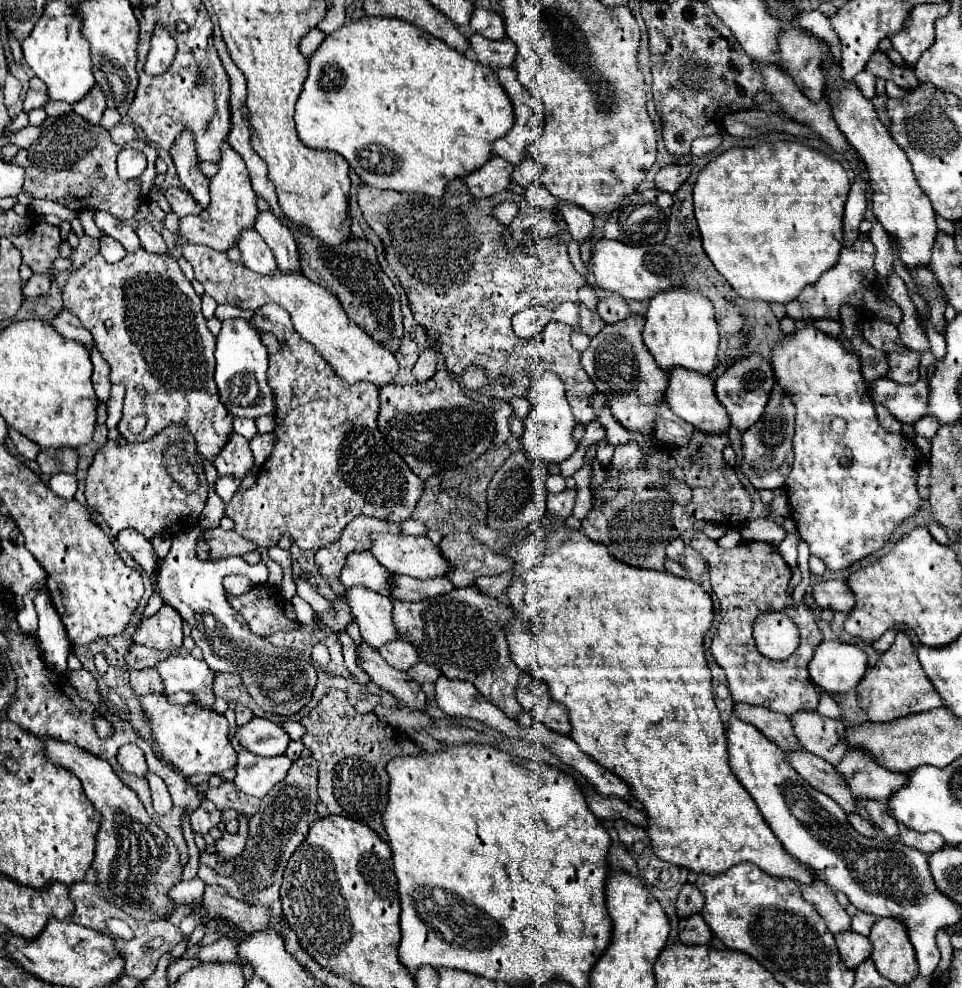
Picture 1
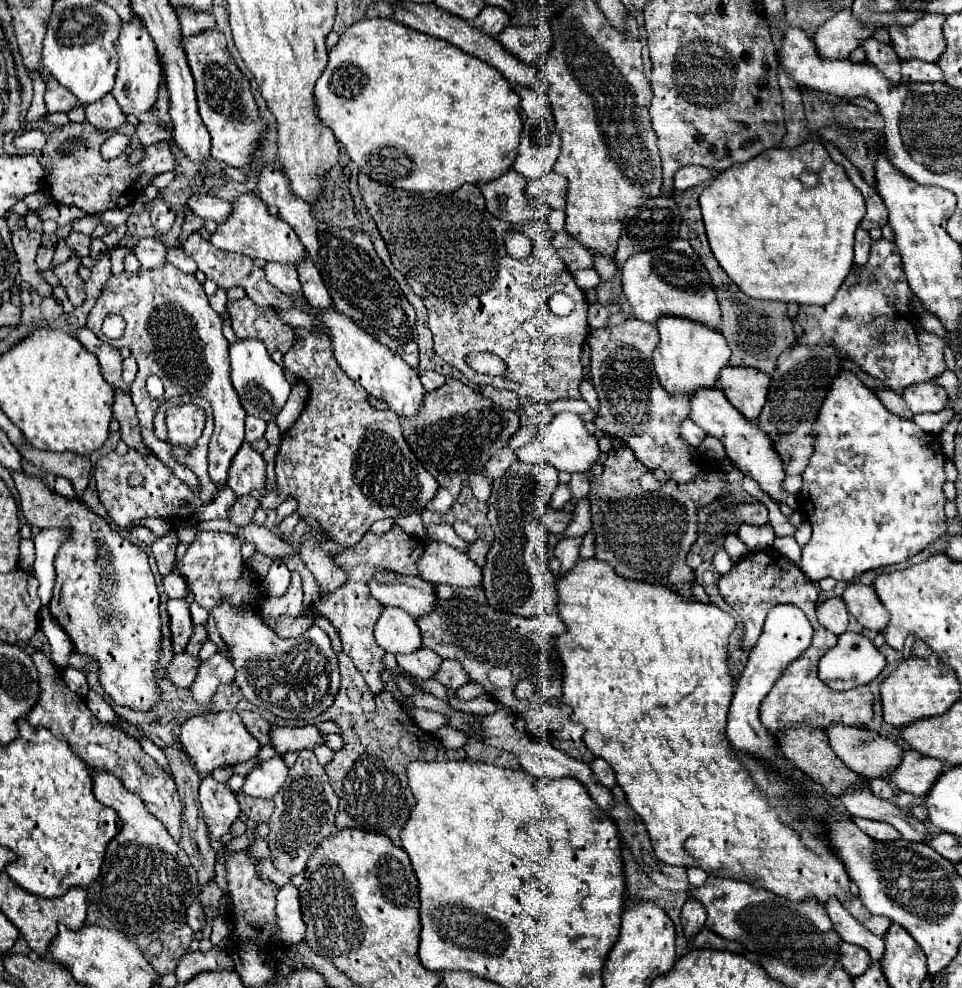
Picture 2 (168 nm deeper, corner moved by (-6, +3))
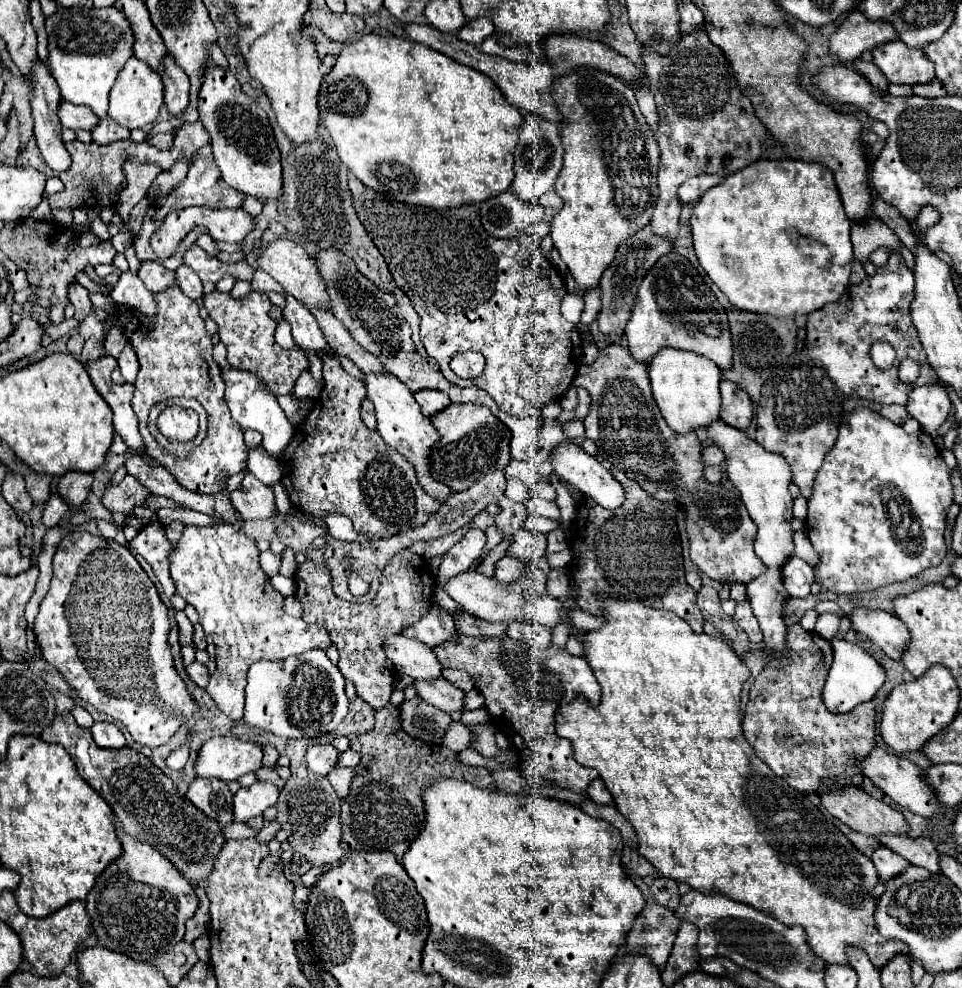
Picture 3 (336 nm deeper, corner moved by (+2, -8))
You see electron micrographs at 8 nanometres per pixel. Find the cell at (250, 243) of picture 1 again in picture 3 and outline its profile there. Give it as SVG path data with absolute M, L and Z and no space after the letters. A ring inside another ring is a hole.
M286 294L284 296L284 308L282 308L284 320L290 324L292 328L292 336L294 340L302 346L302 348L310 348L310 350L328 350L332 352L332 348L326 344L326 340L322 338L322 332L318 328L316 318L312 316L312 312L298 302L294 296Z

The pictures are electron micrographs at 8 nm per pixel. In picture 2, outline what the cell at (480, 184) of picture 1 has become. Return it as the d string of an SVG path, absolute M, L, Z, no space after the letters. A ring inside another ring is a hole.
M508 171L494 181L482 185L482 195L486 199L488 211L508 223L528 223L547 219L550 208L546 203L532 207L524 195L526 177L518 175L516 171Z

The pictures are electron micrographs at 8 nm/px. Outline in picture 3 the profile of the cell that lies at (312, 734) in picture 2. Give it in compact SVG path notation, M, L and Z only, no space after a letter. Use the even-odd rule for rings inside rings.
M314 744L314 746L308 746L306 750L308 768L322 776L334 770L336 758L338 758L338 750L332 748L330 744Z

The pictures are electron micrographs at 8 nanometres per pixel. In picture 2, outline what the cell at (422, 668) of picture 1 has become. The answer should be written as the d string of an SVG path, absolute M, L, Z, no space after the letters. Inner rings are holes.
M444 661L436 679L442 685L452 687L452 689L458 689L458 687L462 687L462 685L466 685L470 681L468 673L464 671L464 667L458 661Z

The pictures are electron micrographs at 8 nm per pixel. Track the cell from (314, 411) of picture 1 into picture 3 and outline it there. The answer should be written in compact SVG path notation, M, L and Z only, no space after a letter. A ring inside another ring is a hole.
M324 356L324 388L320 398L314 402L314 408L304 418L292 436L292 442L280 456L282 478L290 502L296 510L306 516L328 516L342 514L352 520L358 534L374 534L378 538L390 538L400 532L418 528L428 522L428 518L438 512L442 506L440 500L434 500L418 482L414 466L392 446L382 442L378 430L368 430L360 420L360 404L366 398L366 390L360 380L352 378L336 358Z

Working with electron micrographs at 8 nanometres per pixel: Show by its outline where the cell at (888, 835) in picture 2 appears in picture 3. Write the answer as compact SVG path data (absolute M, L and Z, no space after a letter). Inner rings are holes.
M886 846L874 848L870 860L872 860L872 864L876 866L876 870L878 870L878 874L882 876L884 882L890 880L890 878L894 878L894 874L900 874L900 872L908 866L908 862L906 862L902 856L894 854L894 852L892 852L890 848L886 848Z

